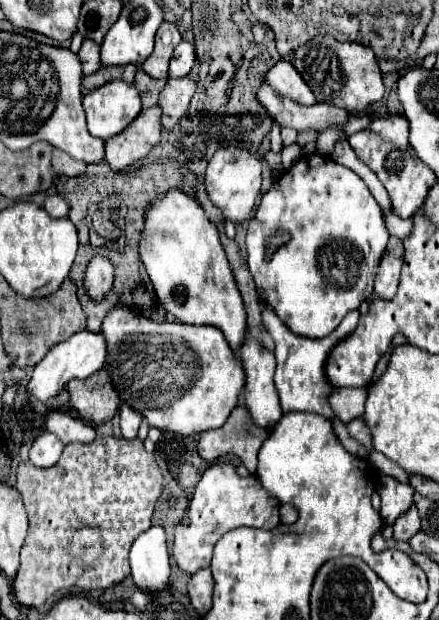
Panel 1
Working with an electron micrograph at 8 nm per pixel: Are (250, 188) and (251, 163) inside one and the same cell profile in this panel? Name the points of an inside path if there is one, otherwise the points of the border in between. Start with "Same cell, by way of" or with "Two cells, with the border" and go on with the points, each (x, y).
Same cell, by way of (248, 187)

